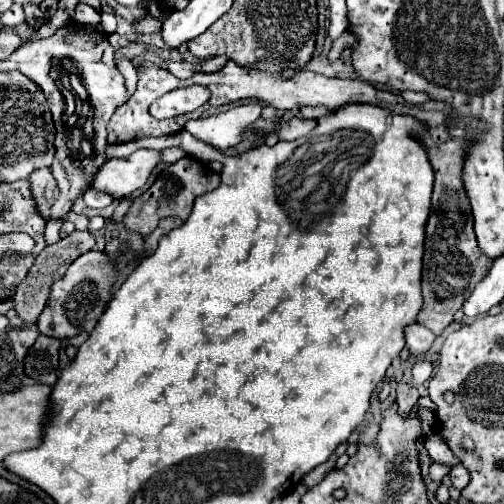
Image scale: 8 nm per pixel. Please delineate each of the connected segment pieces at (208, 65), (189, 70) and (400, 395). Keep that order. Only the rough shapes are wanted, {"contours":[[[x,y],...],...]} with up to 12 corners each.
{"contours":[[[212,57],[198,67],[204,71],[218,71],[226,65],[228,57]],[[167,60],[168,71],[182,80],[203,70],[193,63]],[[408,383],[396,385],[396,403],[404,417],[418,403],[420,393]]]}

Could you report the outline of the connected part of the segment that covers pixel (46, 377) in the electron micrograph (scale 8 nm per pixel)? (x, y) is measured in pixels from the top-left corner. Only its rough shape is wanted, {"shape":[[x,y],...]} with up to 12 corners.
{"shape":[[40,335],[24,359],[26,377],[54,385],[58,339]]}

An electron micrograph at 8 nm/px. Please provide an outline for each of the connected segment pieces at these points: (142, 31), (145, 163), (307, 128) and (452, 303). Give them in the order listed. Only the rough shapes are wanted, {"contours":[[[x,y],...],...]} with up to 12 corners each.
{"contours":[[[148,13],[136,23],[138,35],[158,33],[162,21]],[[154,149],[110,159],[92,187],[128,197],[160,163]],[[290,119],[280,127],[282,141],[294,141],[308,135],[314,119]],[[464,139],[428,149],[418,323],[440,335],[494,259],[474,239]]]}

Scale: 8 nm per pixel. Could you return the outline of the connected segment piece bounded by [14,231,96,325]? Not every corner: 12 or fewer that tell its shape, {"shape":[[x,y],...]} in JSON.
{"shape":[[88,231],[48,245],[16,287],[14,309],[34,325],[50,287],[94,247]]}

